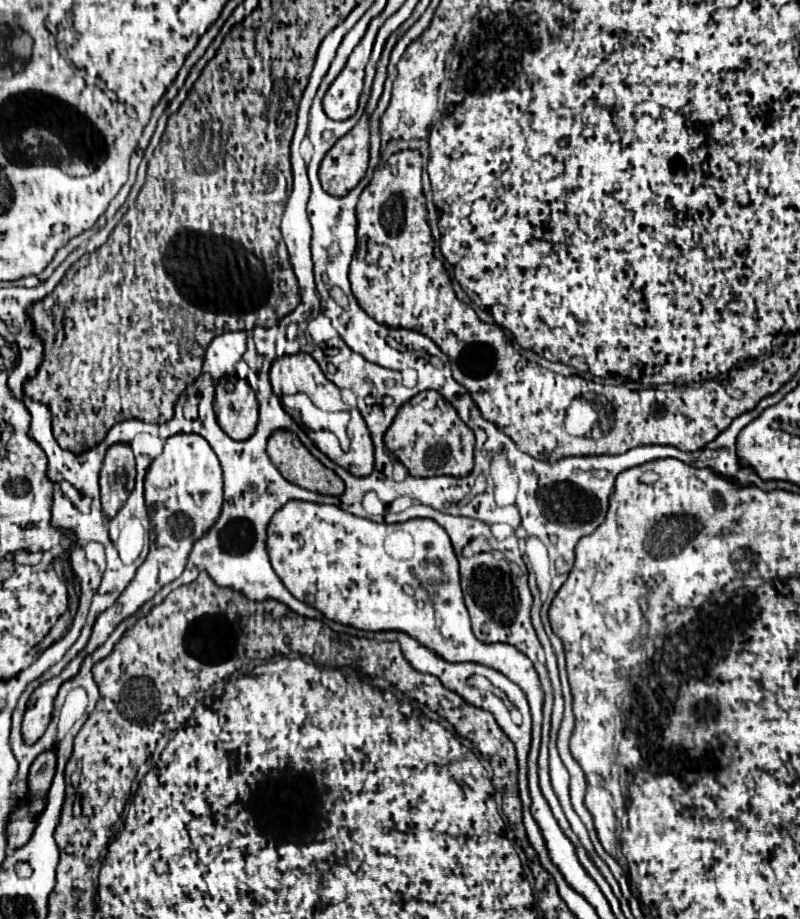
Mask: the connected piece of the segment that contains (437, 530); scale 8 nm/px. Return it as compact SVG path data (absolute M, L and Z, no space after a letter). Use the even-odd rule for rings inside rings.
M289 501L273 515L269 523L267 553L271 557L275 573L289 589L289 593L295 599L321 611L327 619L363 631L407 633L427 649L433 649L433 653L437 653L439 657L445 657L445 661L473 661L487 665L521 687L521 691L527 695L533 717L533 741L527 761L533 817L537 817L537 825L541 825L545 845L549 845L549 857L553 865L561 869L561 875L585 877L589 885L595 885L595 881L585 873L579 859L575 857L573 843L557 825L539 789L537 755L541 743L543 707L543 691L539 685L539 677L533 669L533 663L513 645L485 645L475 639L459 585L459 563L445 529L433 519L411 519L397 525L381 525L345 513L335 505ZM395 531L407 531L413 537L415 555L407 561L397 561L385 551L385 537ZM417 571L425 573L425 581L417 577Z

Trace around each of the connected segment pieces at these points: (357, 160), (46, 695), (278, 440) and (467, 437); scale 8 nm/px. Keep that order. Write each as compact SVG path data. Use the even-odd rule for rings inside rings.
M415 9L413 15L411 15L411 19L387 39L387 43L385 43L385 47L383 47L383 53L381 53L381 59L379 59L379 63L377 63L377 75L375 75L375 81L373 81L373 91L371 91L371 97L369 97L369 103L367 103L367 109L365 109L363 117L359 119L359 123L357 123L345 137L341 137L341 139L329 149L329 153L327 153L325 159L321 161L319 179L321 179L323 189L325 189L329 195L343 197L343 195L347 195L347 193L363 179L363 175L365 175L365 171L367 171L367 163L369 163L369 117L371 117L371 113L375 111L377 101L379 101L379 97L381 97L381 93L383 93L383 83L385 83L385 77L387 77L387 63L389 63L391 49L393 49L393 45L401 39L401 35L411 27L411 23L415 23L419 17L421 17L421 11Z
M173 435L165 441L165 449L163 453L153 459L149 473L145 477L145 501L149 507L149 515L151 515L151 551L147 561L137 569L135 579L129 583L129 587L121 593L119 597L119 605L121 611L117 611L115 607L105 609L95 625L93 625L93 633L85 645L83 651L77 653L77 657L73 661L69 661L69 665L53 679L41 683L29 703L27 703L27 711L23 717L23 727L21 733L25 737L27 745L33 745L47 729L49 721L51 721L51 711L53 711L53 699L61 687L61 683L65 683L67 679L75 677L79 673L79 667L83 663L83 659L93 653L99 645L103 645L107 641L107 637L113 633L113 629L127 619L129 615L133 615L145 601L149 601L163 585L175 581L185 565L187 565L187 557L193 549L193 541L197 541L197 537L203 537L215 523L217 517L221 515L221 505L223 505L223 477L221 477L221 465L217 455L213 453L213 449L209 447L209 443L195 435Z
M277 431L271 435L267 453L271 463L289 483L321 495L339 497L343 493L343 481L319 463L293 433Z
M423 391L405 403L385 433L385 449L391 451L413 477L469 475L473 469L473 445L473 431L437 391Z

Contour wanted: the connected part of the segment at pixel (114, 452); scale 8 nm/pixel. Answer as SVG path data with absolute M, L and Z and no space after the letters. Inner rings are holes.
M129 445L109 447L99 473L103 515L113 519L135 487L135 459Z

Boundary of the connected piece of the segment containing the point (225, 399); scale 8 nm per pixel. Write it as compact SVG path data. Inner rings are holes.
M237 379L235 385L233 385L233 391L227 391L225 385L217 385L217 391L215 391L215 415L217 415L217 421L219 421L221 429L231 439L235 439L235 441L247 441L249 437L253 437L253 433L257 431L259 405L257 405L255 393L249 387L249 383Z

